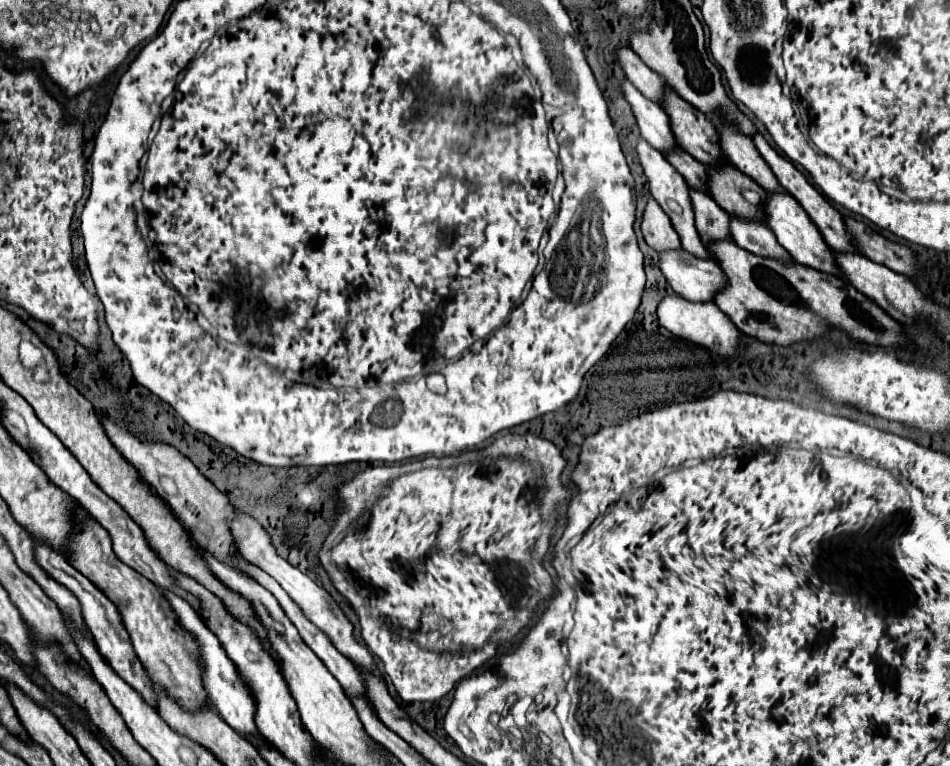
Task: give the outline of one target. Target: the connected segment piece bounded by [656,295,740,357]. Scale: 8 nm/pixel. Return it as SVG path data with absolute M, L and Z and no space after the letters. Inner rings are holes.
M664 295L664 299L658 301L656 313L658 313L660 325L666 327L668 331L672 331L676 337L704 345L704 347L716 351L718 355L726 355L726 357L732 357L732 353L736 351L740 331L722 311L718 311L718 307L712 301L692 303L688 299L682 299L680 295Z

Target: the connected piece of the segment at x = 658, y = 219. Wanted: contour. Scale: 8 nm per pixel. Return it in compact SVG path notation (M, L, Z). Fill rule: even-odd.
M654 197L648 199L642 215L642 235L646 243L656 251L680 249L678 233L674 231L668 215L662 211L662 207L656 203Z

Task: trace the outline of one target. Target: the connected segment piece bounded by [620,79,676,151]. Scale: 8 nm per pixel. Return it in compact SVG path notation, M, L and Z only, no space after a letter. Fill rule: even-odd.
M622 79L620 87L622 87L624 99L632 107L632 113L638 121L642 137L648 139L648 143L658 151L668 151L676 147L676 139L664 109L658 103L652 103L650 99L640 95L640 91L628 79Z

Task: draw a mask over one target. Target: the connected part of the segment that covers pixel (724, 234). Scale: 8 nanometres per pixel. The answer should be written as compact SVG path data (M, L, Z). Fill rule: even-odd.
M690 187L690 199L692 199L696 227L702 241L708 243L714 239L728 239L730 237L728 213L724 213L706 191Z

